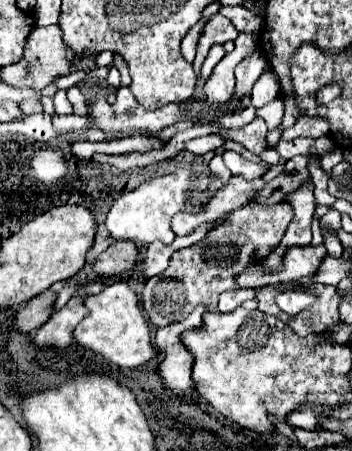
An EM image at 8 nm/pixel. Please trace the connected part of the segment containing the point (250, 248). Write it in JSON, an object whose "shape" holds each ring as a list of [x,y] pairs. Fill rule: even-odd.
{"shape":[[[250,203],[244,205],[244,209],[232,211],[228,221],[208,231],[200,243],[176,251],[168,269],[162,275],[148,279],[142,291],[142,305],[150,321],[158,327],[166,327],[174,321],[186,319],[196,307],[214,311],[218,305],[218,295],[238,289],[236,277],[250,265],[262,261],[280,243],[292,223],[292,217],[294,209],[288,203]]]}

